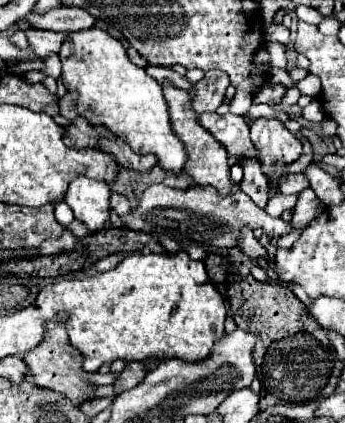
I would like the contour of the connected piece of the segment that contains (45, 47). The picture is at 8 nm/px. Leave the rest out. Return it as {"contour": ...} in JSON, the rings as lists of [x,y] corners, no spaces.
{"contour":[[[35,28],[27,30],[27,40],[35,48],[35,53],[41,58],[45,58],[46,53],[58,53],[61,44],[65,42],[65,38],[67,38],[65,32],[35,30]]]}

